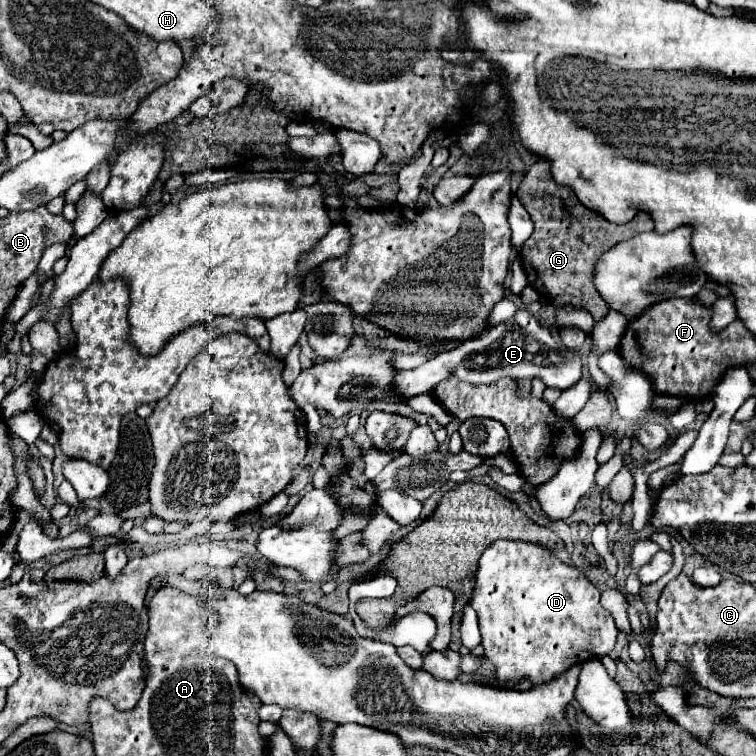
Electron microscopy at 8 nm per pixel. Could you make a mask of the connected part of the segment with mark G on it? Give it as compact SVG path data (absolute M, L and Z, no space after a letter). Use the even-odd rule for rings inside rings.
M538 159L530 169L532 173L524 177L524 209L534 221L534 233L522 245L524 255L520 255L528 283L540 291L538 295L548 303L572 303L584 307L590 311L594 321L598 321L608 313L608 303L592 285L594 265L616 243L626 241L642 231L654 231L654 221L650 213L638 211L638 215L626 225L610 223L600 213L584 207L572 187L562 187L554 181L550 161Z

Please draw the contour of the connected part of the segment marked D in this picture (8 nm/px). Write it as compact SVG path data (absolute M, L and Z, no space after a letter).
M500 539L486 547L478 563L470 605L478 613L484 657L496 667L500 681L526 677L532 683L546 683L576 663L608 655L618 637L612 615L600 605L598 587L592 585L582 571L562 563L552 551L530 541Z

